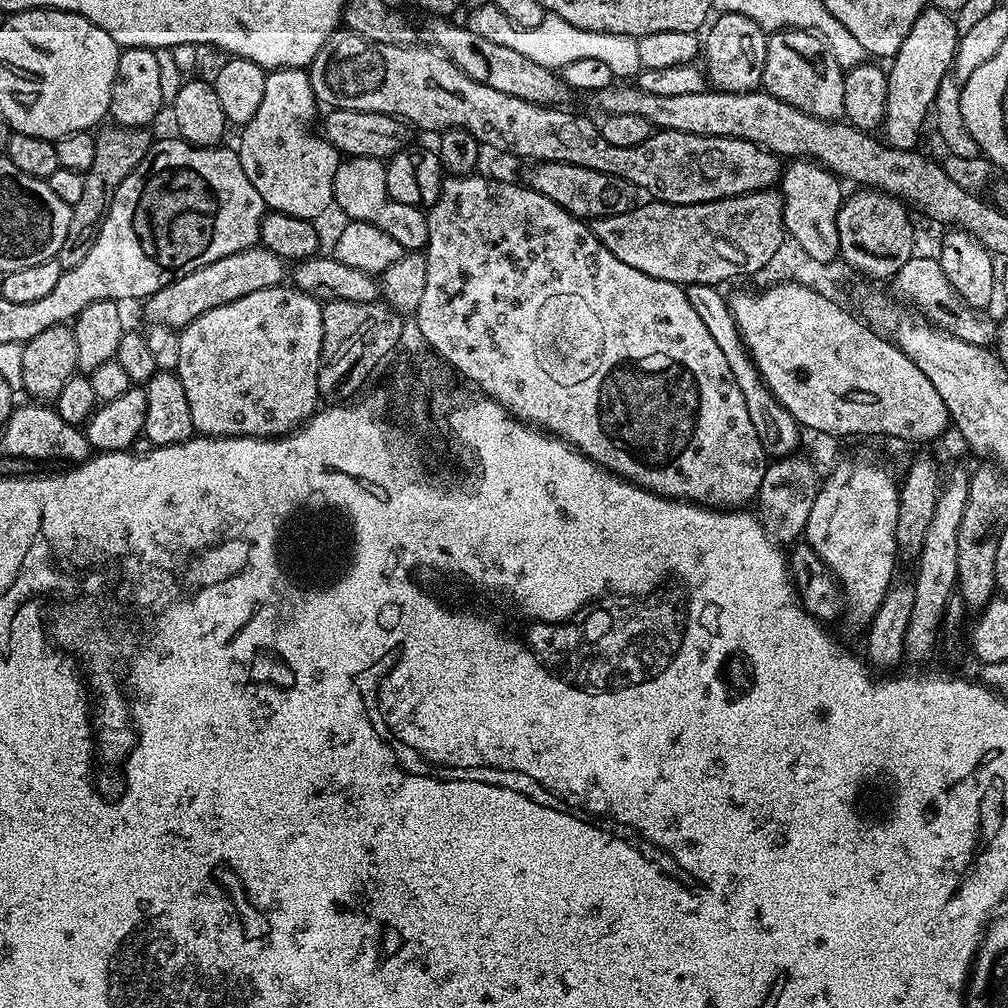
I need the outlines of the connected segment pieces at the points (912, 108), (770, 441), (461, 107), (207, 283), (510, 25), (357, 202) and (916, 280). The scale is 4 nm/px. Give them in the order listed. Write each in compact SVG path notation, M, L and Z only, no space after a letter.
M931 6L925 7L922 14L918 14L918 22L910 28L910 34L906 36L906 42L897 50L895 56L891 57L887 65L888 89L886 90L886 114L882 125L883 139L890 148L915 149L920 140L920 131L924 128L924 119L929 119L936 103L938 86L944 80L949 79L956 62L956 47L960 44L961 33L956 32L956 24L951 15L941 9Z
M690 284L687 285L686 291L690 298L690 306L694 306L698 318L702 318L702 323L706 325L706 330L710 330L714 342L718 342L718 350L722 350L726 362L730 362L730 374L734 374L734 382L738 382L738 390L742 390L746 398L750 422L754 422L754 430L758 430L758 442L762 442L765 453L772 458L793 455L799 449L796 447L800 444L802 429L796 419L776 401L774 394L758 374L752 357L744 349L744 340L740 336L740 327L734 322L729 297L723 296L720 293L721 289L714 284Z
M347 30L333 32L307 69L317 101L321 105L328 104L329 109L341 108L394 116L409 125L417 124L434 134L440 134L445 129L461 128L472 134L485 149L497 148L500 152L521 156L527 162L549 160L586 166L590 170L602 170L602 174L622 178L641 193L649 192L652 200L661 200L664 204L714 202L731 196L744 196L748 192L772 190L779 185L782 175L781 157L773 156L756 144L738 138L714 138L702 134L686 134L678 130L656 130L646 138L646 142L638 146L614 146L614 142L606 142L606 138L600 133L600 124L592 121L590 117L567 112L567 107L564 106L531 104L522 98L502 94L502 90L482 86L482 82L474 82L474 78L454 66L454 62L443 52L432 46L420 47L411 44L386 46L386 42L370 42Z
M257 246L238 250L238 254L230 254L226 258L218 258L218 262L210 262L210 266L202 266L162 286L162 290L143 301L142 307L152 324L162 324L170 329L179 330L206 310L214 310L218 306L226 306L226 302L246 298L246 294L254 294L254 290L281 287L285 280L285 260L268 248Z
M488 3L478 6L467 13L466 27L478 38L486 38L489 42L498 42L498 46L507 46L517 54L530 58L530 62L538 62L538 66L546 66L553 70L561 70L572 62L579 62L584 58L594 58L610 66L616 78L635 78L642 71L638 58L638 39L634 36L620 34L606 34L594 30L582 30L578 26L570 26L566 18L548 14L538 26L520 28L498 6Z
M351 156L343 159L335 172L334 190L332 191L333 203L340 208L344 218L356 221L368 221L386 231L405 251L421 251L428 243L428 219L421 209L407 209L404 205L387 202L386 190L386 162L378 159Z
M913 254L900 270L890 280L896 287L896 292L908 304L913 304L915 311L933 328L949 332L954 338L962 338L962 342L970 342L979 348L995 345L998 340L998 324L991 320L988 314L981 314L971 308L965 300L950 286L946 274L942 274L942 266L935 255L920 256Z

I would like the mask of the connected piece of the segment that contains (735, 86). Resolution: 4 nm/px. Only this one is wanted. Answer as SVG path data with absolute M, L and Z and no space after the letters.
M737 12L719 13L707 25L702 36L702 61L707 83L717 92L750 92L759 89L766 63L768 38L769 33L760 28L754 18L746 18L746 14Z

